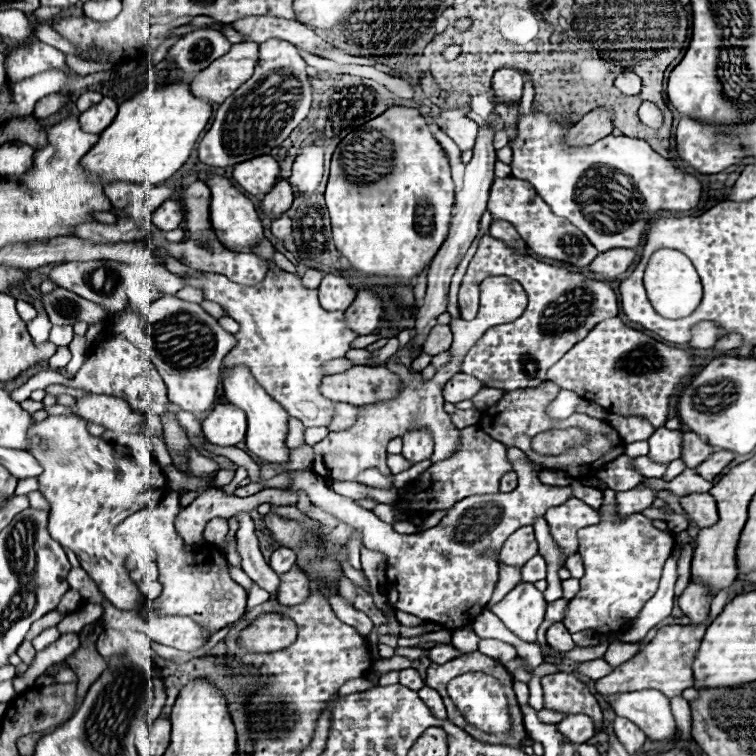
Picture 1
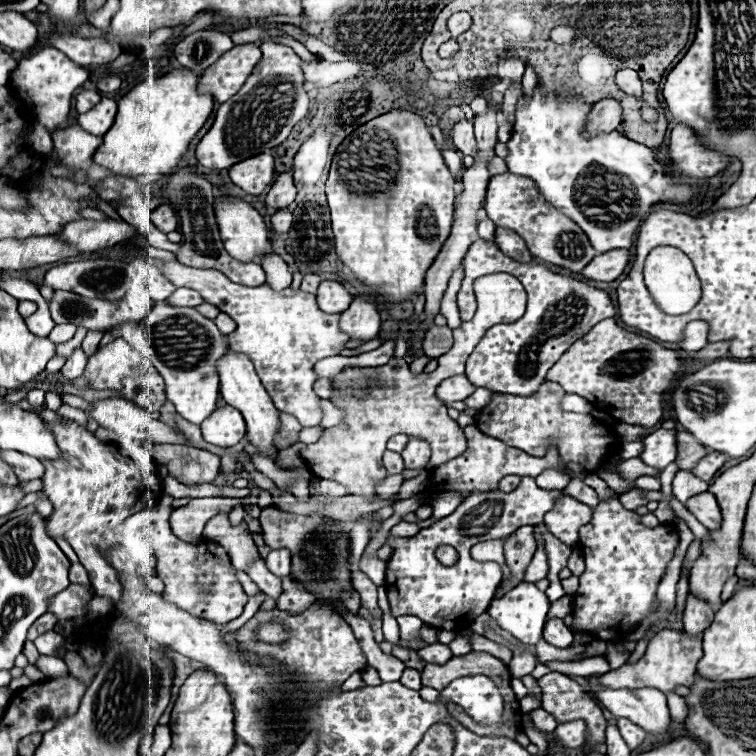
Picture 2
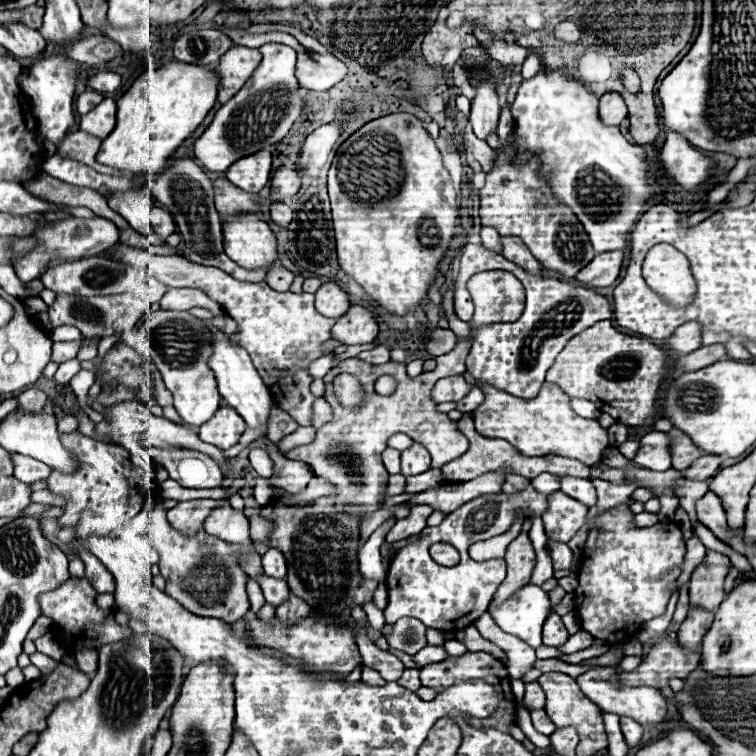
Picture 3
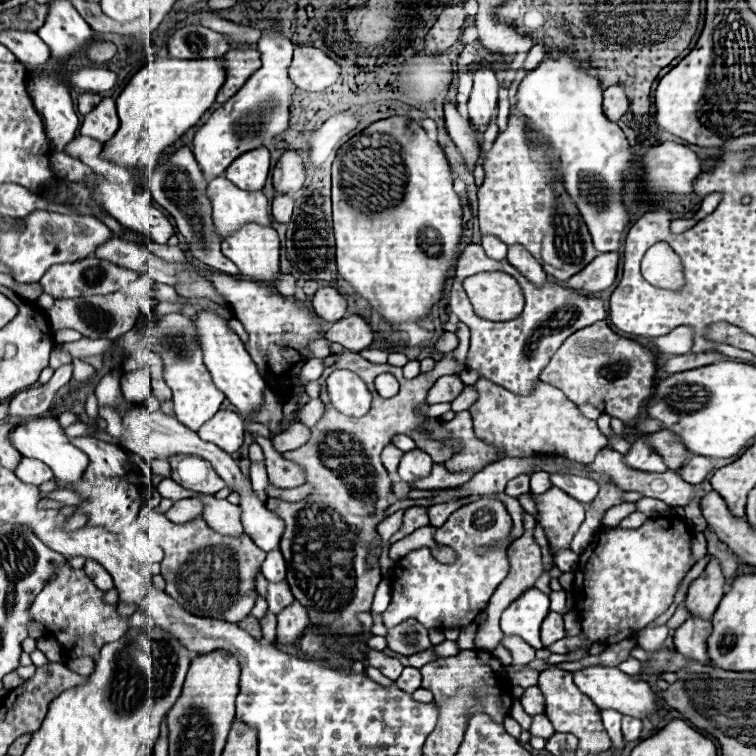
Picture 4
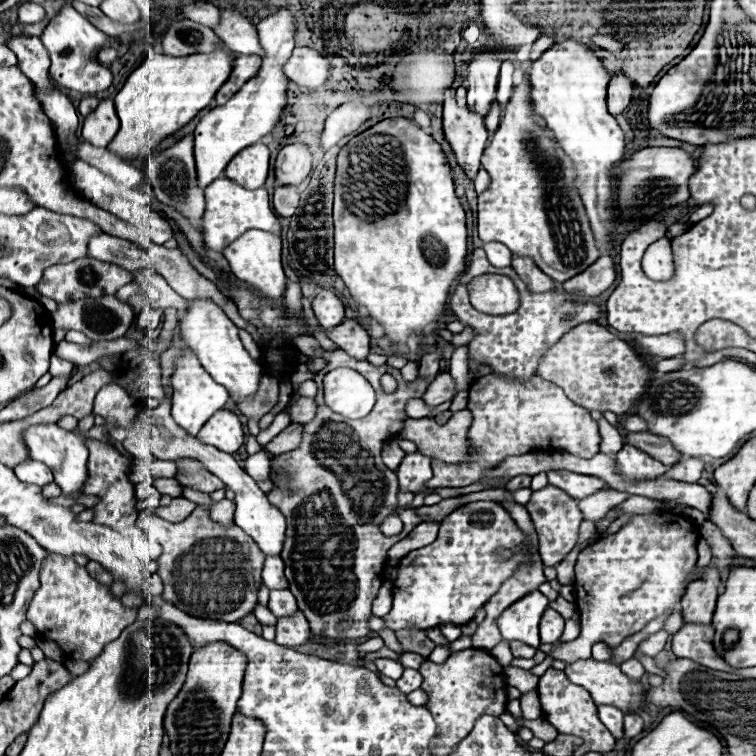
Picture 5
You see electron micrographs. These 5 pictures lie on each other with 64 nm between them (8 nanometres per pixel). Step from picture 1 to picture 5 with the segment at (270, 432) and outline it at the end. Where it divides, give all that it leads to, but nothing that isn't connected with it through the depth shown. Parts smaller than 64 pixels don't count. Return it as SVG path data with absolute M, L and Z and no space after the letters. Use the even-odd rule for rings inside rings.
M192 300L188 312L180 320L180 336L186 346L190 346L206 372L228 390L230 398L240 404L244 396L252 396L260 384L262 376L262 366L244 350L240 338L238 338L238 328L232 324L232 320L222 312L220 306L216 306L210 300Z

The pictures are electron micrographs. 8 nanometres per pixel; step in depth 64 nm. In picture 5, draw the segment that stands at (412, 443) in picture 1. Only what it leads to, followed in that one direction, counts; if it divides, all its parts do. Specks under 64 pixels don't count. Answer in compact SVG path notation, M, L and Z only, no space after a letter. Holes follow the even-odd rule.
M414 452L414 454L406 454L396 470L398 474L398 482L400 488L406 492L420 492L424 488L424 482L432 478L432 468L430 468L430 460L428 456Z

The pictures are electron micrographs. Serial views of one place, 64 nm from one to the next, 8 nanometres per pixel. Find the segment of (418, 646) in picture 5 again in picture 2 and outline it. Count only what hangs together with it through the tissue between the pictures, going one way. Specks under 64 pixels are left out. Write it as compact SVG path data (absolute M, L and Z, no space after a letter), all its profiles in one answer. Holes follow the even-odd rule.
M398 616L398 624L400 624L400 642L398 642L398 646L418 650L416 644L422 642L418 638L418 630L424 626L424 622L416 616Z

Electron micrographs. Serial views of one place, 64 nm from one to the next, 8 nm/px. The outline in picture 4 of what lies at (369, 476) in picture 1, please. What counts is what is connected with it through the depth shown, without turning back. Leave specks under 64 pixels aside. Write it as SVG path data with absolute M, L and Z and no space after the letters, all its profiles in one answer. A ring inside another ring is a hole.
M390 473L389 476L393 482L393 493L397 495L398 500L402 501L407 499L408 493L411 490L410 486L403 482L397 473Z

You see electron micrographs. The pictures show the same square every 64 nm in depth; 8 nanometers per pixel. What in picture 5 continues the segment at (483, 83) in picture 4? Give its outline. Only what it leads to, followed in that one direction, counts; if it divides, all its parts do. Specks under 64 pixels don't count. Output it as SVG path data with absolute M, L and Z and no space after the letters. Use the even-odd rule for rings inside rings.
M476 52L474 60L468 64L468 108L472 112L480 112L486 118L498 86L498 72L500 72L500 54L498 52Z

